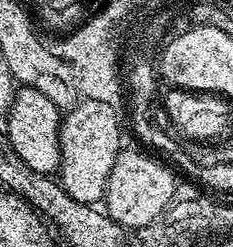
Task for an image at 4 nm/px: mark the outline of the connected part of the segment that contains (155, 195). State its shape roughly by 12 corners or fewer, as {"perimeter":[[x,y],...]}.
{"perimeter":[[121,147],[102,201],[124,230],[154,222],[178,177]]}

